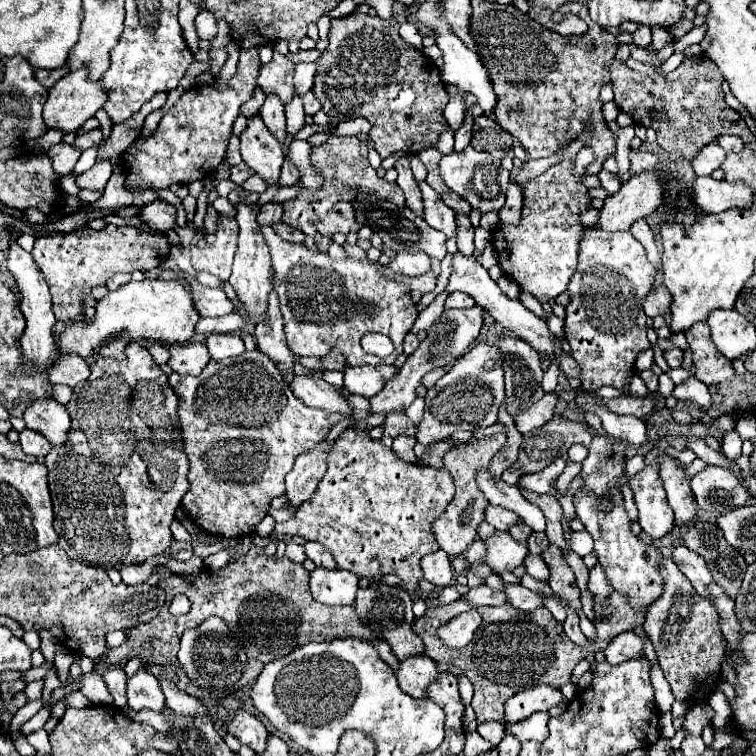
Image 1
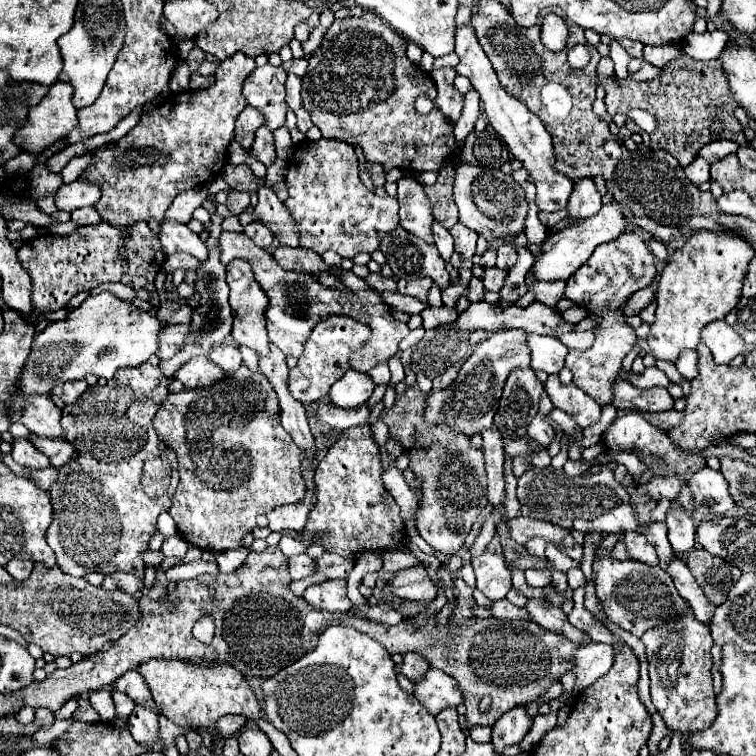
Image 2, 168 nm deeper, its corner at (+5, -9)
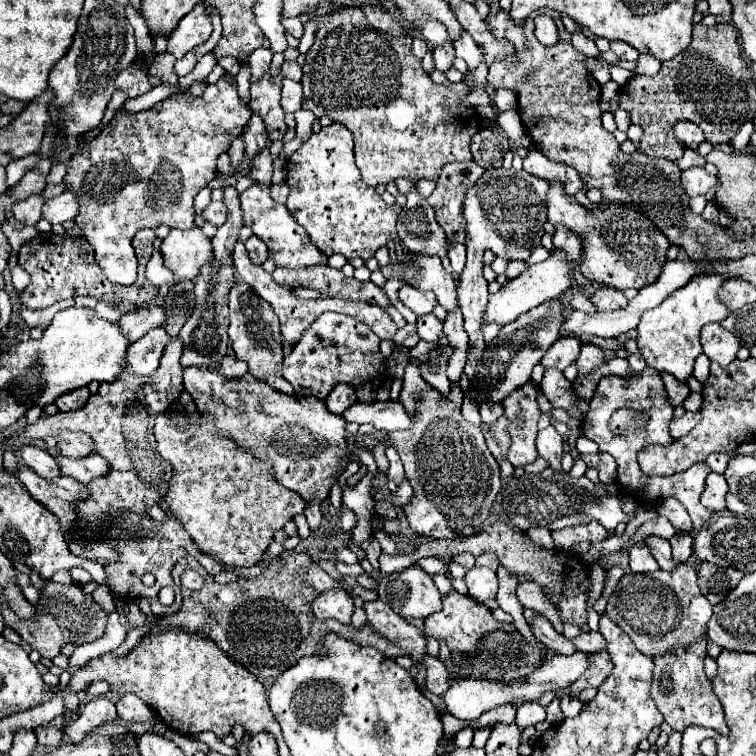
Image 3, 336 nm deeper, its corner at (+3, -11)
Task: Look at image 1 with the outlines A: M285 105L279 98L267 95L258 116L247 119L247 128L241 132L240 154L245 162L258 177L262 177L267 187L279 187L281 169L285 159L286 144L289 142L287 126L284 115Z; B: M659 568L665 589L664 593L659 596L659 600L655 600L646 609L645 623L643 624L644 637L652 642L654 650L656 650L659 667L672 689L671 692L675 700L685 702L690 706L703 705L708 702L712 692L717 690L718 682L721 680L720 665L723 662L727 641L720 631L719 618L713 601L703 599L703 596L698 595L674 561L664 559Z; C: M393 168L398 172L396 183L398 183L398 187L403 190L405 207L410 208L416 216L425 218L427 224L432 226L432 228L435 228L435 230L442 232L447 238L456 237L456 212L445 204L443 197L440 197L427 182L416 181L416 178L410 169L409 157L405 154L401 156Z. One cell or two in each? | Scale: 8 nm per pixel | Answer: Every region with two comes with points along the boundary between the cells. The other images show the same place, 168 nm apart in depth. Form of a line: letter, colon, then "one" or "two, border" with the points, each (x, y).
A: two, border (259, 115), (269, 132), (284, 146)
B: one
C: two, border (419, 182), (418, 187), (422, 194), (423, 216)

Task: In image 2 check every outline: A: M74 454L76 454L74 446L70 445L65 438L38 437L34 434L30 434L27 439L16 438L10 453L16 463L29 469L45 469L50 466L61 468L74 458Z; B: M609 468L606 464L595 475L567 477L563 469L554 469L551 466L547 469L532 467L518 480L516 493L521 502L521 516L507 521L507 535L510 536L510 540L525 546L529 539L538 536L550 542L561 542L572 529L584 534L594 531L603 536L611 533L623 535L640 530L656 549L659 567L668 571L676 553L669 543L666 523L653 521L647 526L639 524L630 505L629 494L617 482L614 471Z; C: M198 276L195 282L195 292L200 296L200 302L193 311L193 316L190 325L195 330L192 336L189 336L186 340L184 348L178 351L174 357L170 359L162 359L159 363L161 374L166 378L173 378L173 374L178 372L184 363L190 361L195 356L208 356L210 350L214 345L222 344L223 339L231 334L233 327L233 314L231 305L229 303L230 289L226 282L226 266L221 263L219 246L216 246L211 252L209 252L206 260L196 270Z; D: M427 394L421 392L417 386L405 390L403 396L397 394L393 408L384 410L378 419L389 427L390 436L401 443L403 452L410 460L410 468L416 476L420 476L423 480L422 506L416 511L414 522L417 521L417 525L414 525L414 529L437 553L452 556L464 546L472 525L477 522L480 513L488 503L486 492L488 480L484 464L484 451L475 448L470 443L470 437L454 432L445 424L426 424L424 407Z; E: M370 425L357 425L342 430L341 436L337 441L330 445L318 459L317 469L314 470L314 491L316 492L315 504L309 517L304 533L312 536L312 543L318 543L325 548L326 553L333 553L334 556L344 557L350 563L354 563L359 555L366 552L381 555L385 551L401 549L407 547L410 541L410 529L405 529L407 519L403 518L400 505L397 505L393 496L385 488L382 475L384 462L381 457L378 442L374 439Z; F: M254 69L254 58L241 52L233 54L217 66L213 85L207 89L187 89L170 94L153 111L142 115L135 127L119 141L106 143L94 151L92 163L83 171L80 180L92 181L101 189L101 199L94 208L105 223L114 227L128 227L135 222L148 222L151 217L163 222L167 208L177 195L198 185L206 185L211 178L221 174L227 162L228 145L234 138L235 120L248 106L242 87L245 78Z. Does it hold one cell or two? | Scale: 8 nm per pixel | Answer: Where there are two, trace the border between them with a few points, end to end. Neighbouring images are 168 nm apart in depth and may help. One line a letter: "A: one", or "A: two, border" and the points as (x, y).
A: two, border (28, 437), (28, 440), (47, 456), (50, 465)
B: two, border (521, 516), (547, 520), (563, 528), (570, 529)
C: one
D: one
E: one
F: one

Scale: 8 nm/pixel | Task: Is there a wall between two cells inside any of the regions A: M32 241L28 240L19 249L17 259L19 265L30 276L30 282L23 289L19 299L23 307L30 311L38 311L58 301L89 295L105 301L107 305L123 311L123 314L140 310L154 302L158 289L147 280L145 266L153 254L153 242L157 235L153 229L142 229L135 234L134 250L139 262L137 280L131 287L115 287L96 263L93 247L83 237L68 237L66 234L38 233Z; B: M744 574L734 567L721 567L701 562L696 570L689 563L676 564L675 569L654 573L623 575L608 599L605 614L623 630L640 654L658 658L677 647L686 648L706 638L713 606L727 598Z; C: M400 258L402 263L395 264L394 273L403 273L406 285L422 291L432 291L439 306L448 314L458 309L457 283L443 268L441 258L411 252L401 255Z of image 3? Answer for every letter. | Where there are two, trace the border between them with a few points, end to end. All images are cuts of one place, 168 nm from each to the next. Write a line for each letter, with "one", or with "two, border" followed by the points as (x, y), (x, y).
A: one
B: two, border (697, 569), (697, 585), (700, 593), (713, 605)
C: one

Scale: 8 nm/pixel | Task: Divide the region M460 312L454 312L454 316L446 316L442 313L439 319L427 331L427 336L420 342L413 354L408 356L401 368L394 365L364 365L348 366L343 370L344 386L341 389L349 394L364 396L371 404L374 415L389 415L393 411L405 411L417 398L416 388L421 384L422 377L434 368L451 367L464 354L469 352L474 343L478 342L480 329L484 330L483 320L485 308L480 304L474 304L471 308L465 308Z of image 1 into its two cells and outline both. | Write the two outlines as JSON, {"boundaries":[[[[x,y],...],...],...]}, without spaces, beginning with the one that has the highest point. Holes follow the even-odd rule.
{"boundaries":[[[[477,303],[471,308],[465,309],[466,312],[463,309],[460,312],[454,312],[454,316],[446,316],[446,313],[439,316],[435,324],[428,329],[426,338],[420,342],[416,351],[408,356],[401,368],[397,368],[397,375],[386,382],[381,392],[377,392],[377,395],[369,399],[374,415],[389,415],[393,411],[407,410],[410,404],[413,404],[414,399],[417,398],[416,388],[421,384],[422,377],[425,374],[434,370],[434,368],[451,367],[455,364],[455,361],[469,352],[474,343],[480,340],[478,334],[480,334],[480,329],[484,330],[485,308]]],[[[394,365],[348,366],[343,370],[344,386],[341,389],[349,394],[372,398],[381,392],[388,380],[396,376],[398,369]]]]}

